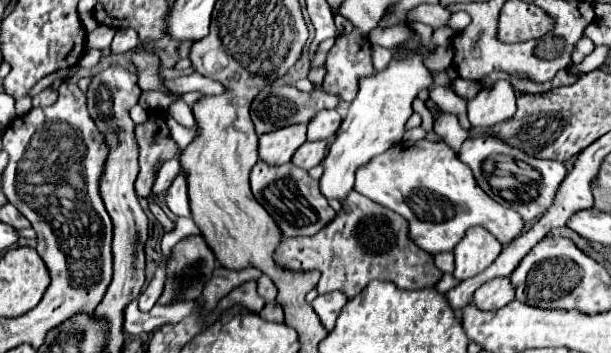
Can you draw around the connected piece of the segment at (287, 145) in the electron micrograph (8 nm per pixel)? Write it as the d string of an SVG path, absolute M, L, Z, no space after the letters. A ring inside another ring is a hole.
M289 125L259 137L259 159L269 165L289 163L293 153L305 143L307 125Z

